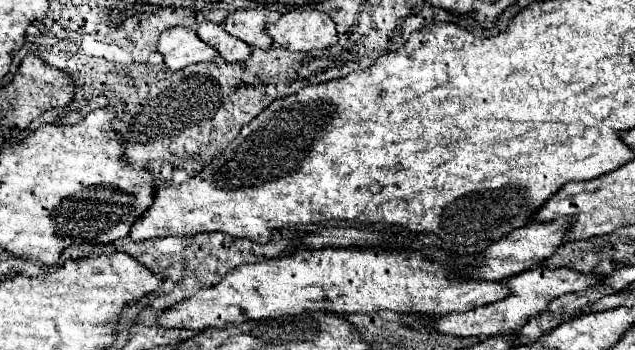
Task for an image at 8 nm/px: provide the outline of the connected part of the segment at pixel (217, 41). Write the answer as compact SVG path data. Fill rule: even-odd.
M201 22L197 34L203 42L213 46L227 62L243 62L251 56L251 48L245 42L231 36L221 24Z

